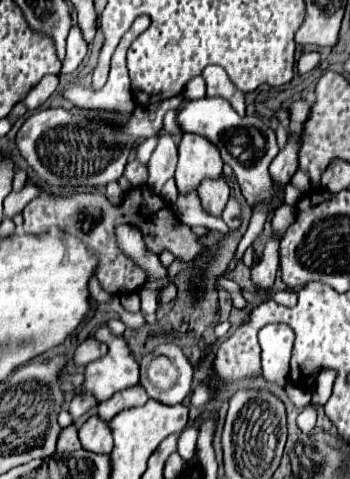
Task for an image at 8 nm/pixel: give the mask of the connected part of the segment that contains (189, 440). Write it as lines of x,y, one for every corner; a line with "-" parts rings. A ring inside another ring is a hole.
198,419
196,423
188,425
188,427
186,427
186,431
182,431
182,433
180,433
180,437
178,437
178,453
180,453
186,461
192,457
192,453
194,453
194,449
196,449
198,423
200,423
200,419

